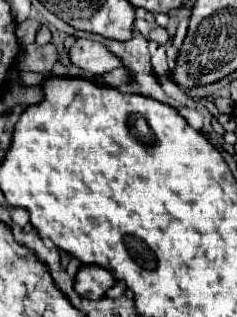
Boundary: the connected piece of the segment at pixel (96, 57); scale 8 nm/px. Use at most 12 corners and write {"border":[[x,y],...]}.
{"border":[[76,39],[70,61],[96,77],[120,67],[102,43]]}

